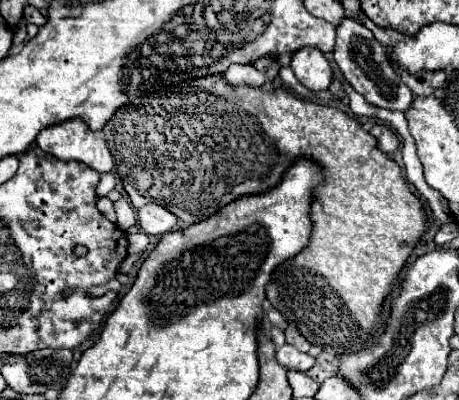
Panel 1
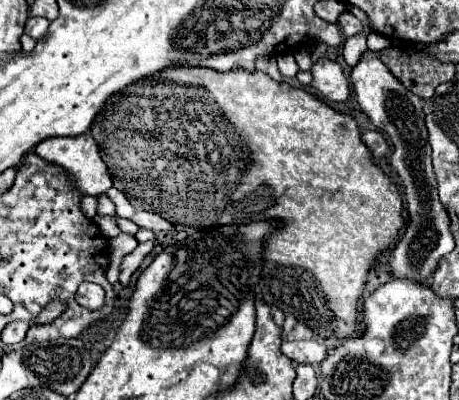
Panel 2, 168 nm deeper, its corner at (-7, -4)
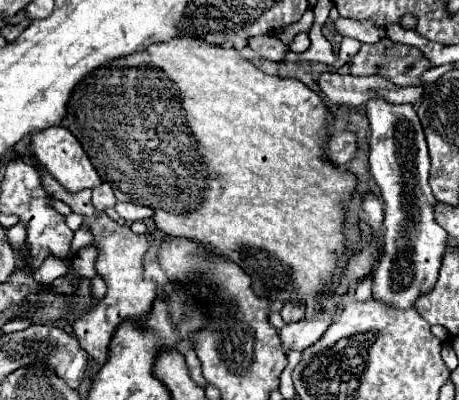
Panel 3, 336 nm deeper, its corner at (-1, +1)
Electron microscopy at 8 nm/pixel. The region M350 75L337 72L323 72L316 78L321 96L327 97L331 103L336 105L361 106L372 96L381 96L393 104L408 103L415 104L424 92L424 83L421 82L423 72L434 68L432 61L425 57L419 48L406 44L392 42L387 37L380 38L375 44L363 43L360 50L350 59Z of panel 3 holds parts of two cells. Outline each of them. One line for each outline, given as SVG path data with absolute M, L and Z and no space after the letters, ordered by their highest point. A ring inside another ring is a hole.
M387 37L380 38L375 44L363 43L360 50L350 59L350 75L358 77L381 76L398 87L422 87L421 75L434 68L432 61L425 57L419 48L392 42Z
M323 72L316 78L321 96L336 105L361 106L372 96L381 96L393 104L415 104L424 87L398 87L381 76L358 77L337 72Z

